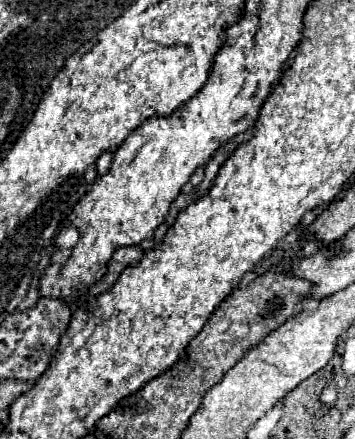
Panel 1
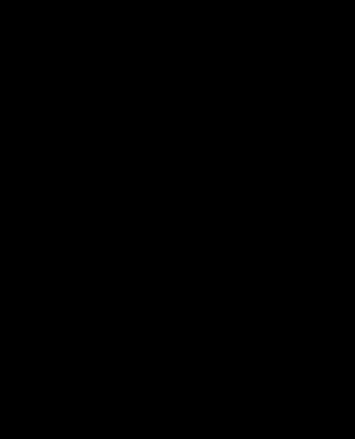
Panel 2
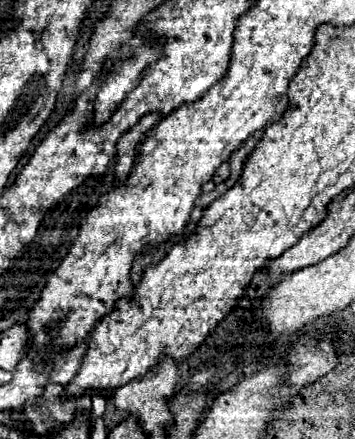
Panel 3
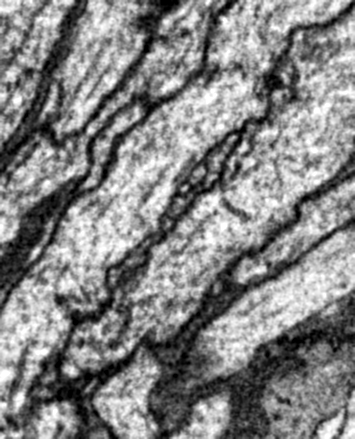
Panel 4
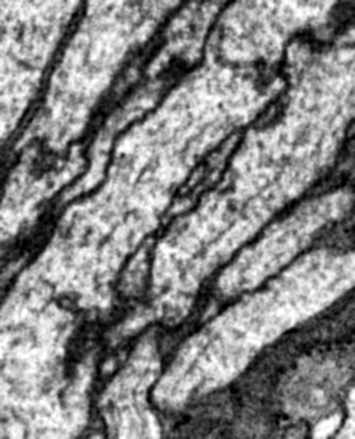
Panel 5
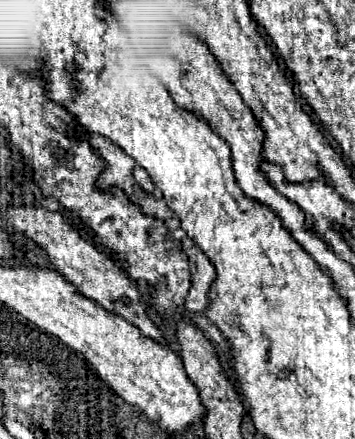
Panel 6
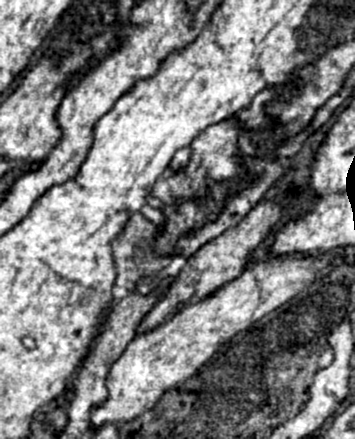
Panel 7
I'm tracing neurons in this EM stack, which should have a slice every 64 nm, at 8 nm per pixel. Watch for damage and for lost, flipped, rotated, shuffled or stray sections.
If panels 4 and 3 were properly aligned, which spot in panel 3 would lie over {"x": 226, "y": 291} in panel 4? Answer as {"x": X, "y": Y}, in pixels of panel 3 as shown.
{"x": 250, "y": 289}

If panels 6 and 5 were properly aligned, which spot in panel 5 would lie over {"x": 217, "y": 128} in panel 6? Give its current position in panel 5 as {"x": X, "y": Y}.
{"x": 122, "y": 124}

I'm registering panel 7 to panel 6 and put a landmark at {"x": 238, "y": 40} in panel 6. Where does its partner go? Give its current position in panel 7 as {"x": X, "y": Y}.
{"x": 93, "y": 16}

